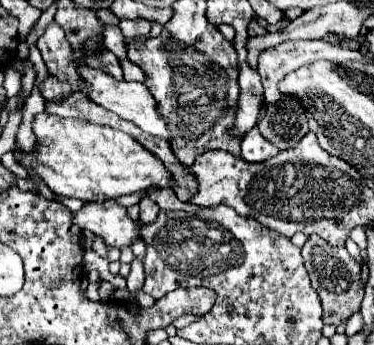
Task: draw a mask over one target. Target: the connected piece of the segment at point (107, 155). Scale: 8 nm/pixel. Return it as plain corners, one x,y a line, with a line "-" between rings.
48,113
34,115
32,129
36,135
36,151
20,151
20,165
38,175
54,195
94,201
110,197
118,199
122,195
142,193
150,187
172,187
170,173
162,161
122,131

